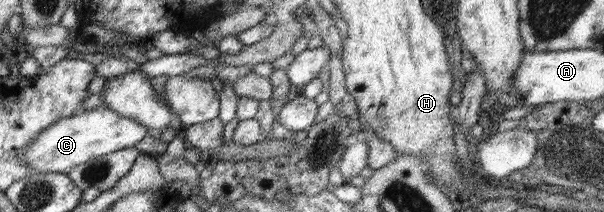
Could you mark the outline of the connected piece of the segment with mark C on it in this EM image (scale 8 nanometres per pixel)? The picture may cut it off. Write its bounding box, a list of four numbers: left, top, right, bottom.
[20,105,148,174]

